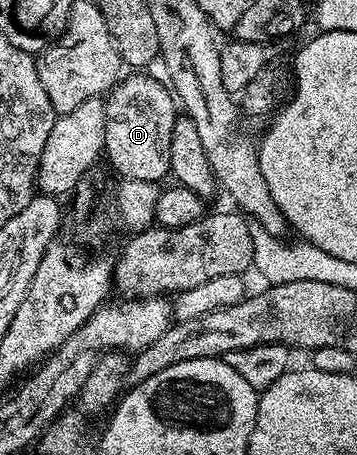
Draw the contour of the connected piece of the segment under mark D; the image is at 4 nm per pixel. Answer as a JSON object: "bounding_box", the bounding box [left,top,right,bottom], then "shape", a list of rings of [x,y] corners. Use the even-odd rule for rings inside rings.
{"bounding_box":[104,73,180,181],"shape":[[[150,73],[127,74],[105,96],[104,159],[119,171],[122,179],[162,181],[170,175],[172,125],[176,125],[180,111],[173,90],[163,80],[162,84],[146,74]]]}

